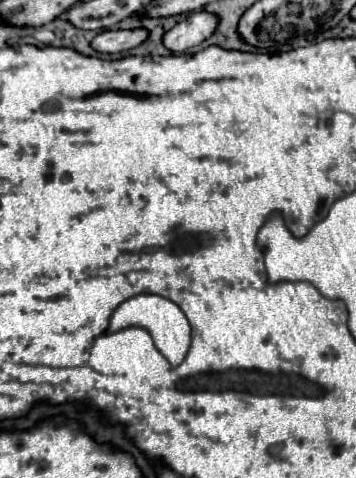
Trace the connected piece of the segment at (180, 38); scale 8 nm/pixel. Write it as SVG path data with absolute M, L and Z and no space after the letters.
M195 11L187 19L179 21L171 31L165 33L163 45L173 53L181 53L185 49L197 47L207 41L217 29L219 17L209 11Z

